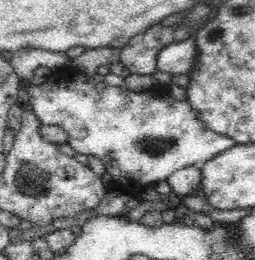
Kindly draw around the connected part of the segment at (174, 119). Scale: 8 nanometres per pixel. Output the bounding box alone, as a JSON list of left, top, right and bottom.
[18,74,237,197]

